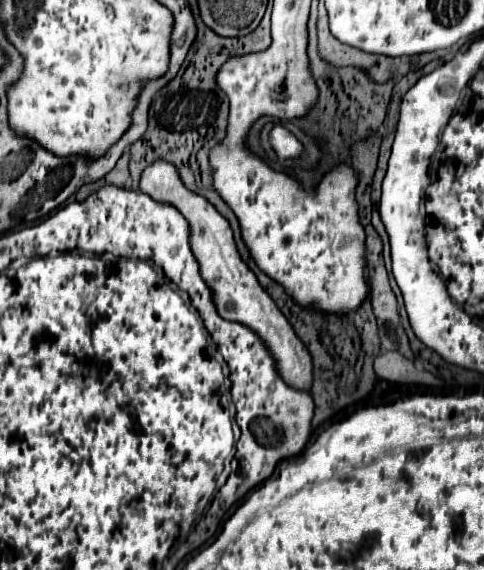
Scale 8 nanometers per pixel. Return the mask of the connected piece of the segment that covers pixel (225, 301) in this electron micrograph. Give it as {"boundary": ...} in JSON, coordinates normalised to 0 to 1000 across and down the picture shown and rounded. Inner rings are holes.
{"boundary":[[[337,277],[316,281],[291,302],[287,333],[329,354],[349,354],[386,382],[386,389],[395,396],[395,439],[415,467],[419,491],[440,509],[440,526],[452,544],[452,554],[481,561],[481,565],[498,565],[506,572],[519,572],[519,579],[527,579],[539,589],[539,596],[548,596],[552,611],[560,614],[560,621],[572,635],[572,649],[585,660],[585,667],[618,684],[638,684],[643,667],[647,667],[643,625],[638,625],[634,611],[626,607],[626,600],[605,582],[593,558],[581,551],[581,544],[556,523],[556,516],[535,502],[527,481],[498,456],[473,389],[415,340],[390,333],[378,323],[366,291]]]}

